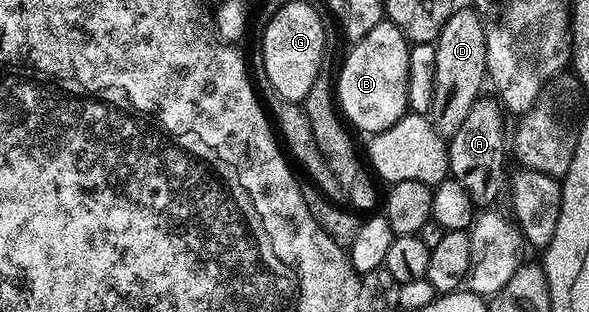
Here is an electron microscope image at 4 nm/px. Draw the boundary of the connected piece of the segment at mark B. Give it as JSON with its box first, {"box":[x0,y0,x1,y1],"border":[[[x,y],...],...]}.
{"box":[335,18,410,129],"border":[[[387,18],[350,47],[352,49],[337,72],[335,95],[344,119],[354,129],[359,124],[393,126],[406,114],[410,47],[402,31]]]}

